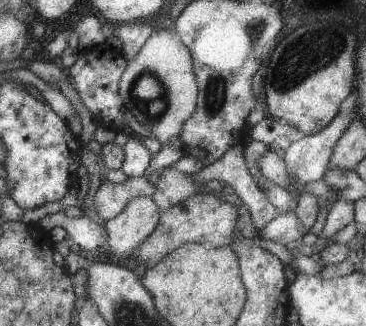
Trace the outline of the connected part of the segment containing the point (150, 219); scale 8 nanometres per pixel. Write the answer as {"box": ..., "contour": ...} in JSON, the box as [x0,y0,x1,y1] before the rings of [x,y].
{"box":[102,196,160,259],"contour":[[[148,196],[130,199],[124,209],[102,224],[105,242],[112,257],[126,259],[154,231],[160,211]]]}

